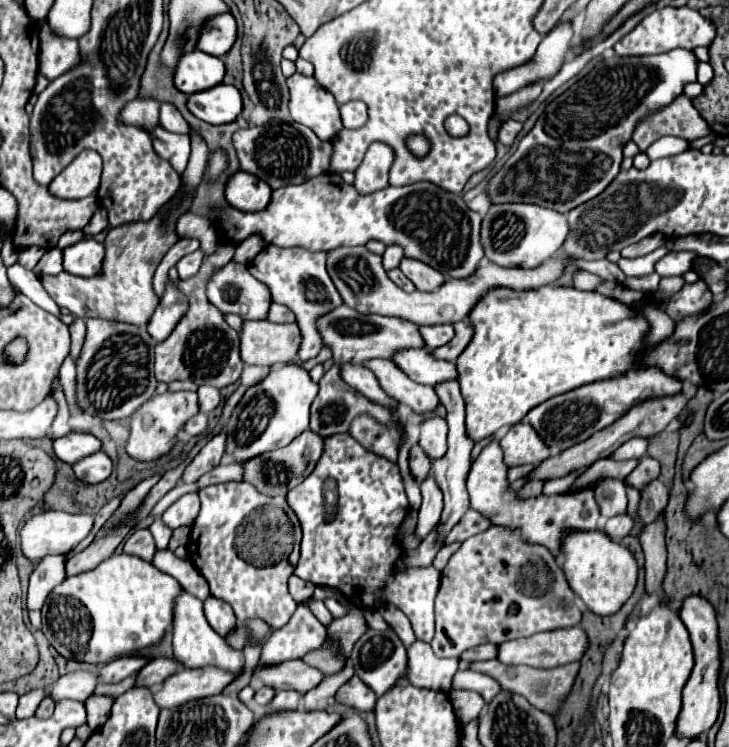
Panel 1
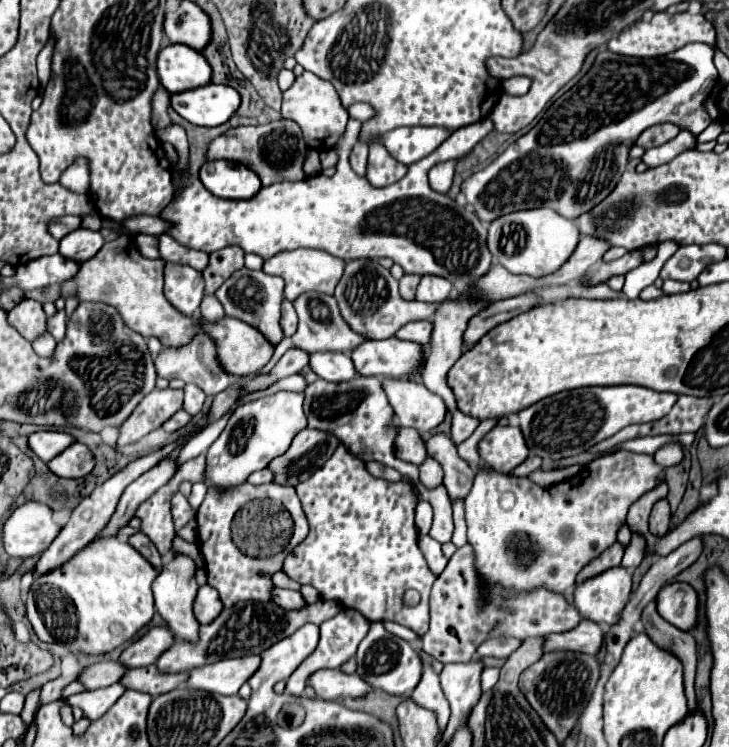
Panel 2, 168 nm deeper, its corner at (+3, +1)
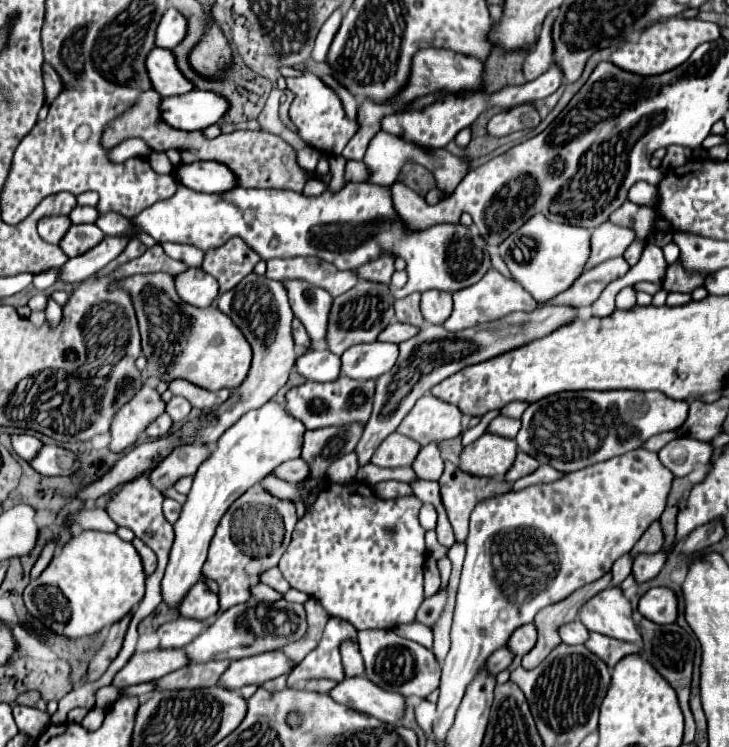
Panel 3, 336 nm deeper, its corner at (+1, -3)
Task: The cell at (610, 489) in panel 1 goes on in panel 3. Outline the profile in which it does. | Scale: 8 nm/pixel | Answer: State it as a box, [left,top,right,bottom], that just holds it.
[611,555,631,587]

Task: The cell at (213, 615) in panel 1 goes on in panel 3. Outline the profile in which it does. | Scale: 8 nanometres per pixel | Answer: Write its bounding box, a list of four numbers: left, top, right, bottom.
[179,579,219,619]

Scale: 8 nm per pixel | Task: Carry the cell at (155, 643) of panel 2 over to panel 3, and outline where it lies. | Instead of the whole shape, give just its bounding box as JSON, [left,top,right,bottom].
[157,617,211,649]

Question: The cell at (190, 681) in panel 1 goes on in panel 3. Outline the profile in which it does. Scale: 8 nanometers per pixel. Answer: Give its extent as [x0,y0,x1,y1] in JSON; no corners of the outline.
[219,651,295,691]

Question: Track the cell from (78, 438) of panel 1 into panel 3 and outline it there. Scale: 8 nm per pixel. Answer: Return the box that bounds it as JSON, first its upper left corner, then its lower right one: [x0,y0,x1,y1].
[11,435,43,461]

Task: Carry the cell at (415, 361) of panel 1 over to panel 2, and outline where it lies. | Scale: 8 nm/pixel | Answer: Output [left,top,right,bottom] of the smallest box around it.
[351,337,425,379]

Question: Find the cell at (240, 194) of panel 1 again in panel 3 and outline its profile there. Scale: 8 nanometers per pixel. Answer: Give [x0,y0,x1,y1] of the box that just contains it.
[173,161,235,193]

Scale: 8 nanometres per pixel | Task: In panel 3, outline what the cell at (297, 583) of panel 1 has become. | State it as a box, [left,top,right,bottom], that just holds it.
[259,567,289,594]

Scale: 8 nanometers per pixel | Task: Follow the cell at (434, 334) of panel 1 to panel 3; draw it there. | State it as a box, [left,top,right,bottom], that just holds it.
[379,323,415,343]

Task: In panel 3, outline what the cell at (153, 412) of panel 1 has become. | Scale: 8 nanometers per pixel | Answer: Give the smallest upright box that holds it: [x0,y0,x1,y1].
[109,385,165,453]

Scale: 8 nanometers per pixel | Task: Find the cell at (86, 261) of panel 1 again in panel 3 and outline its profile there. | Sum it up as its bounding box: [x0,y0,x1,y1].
[59,225,103,257]

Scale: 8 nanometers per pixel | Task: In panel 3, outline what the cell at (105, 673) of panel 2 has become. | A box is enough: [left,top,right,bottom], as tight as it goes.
[113,635,189,687]

